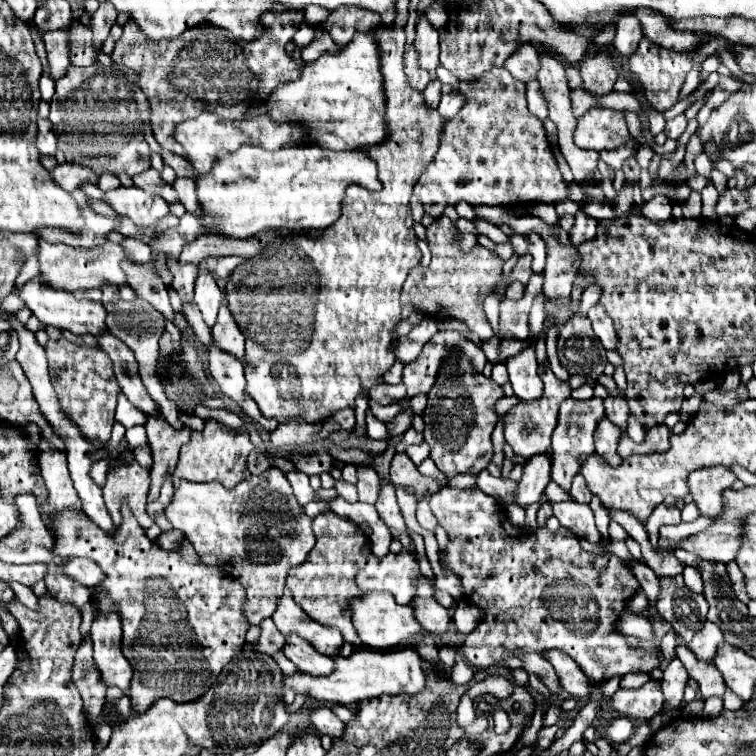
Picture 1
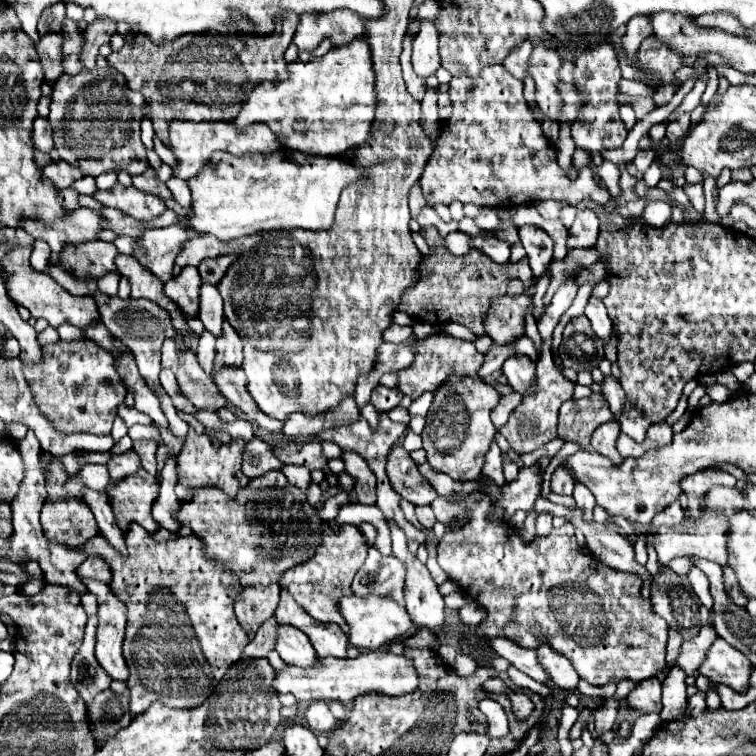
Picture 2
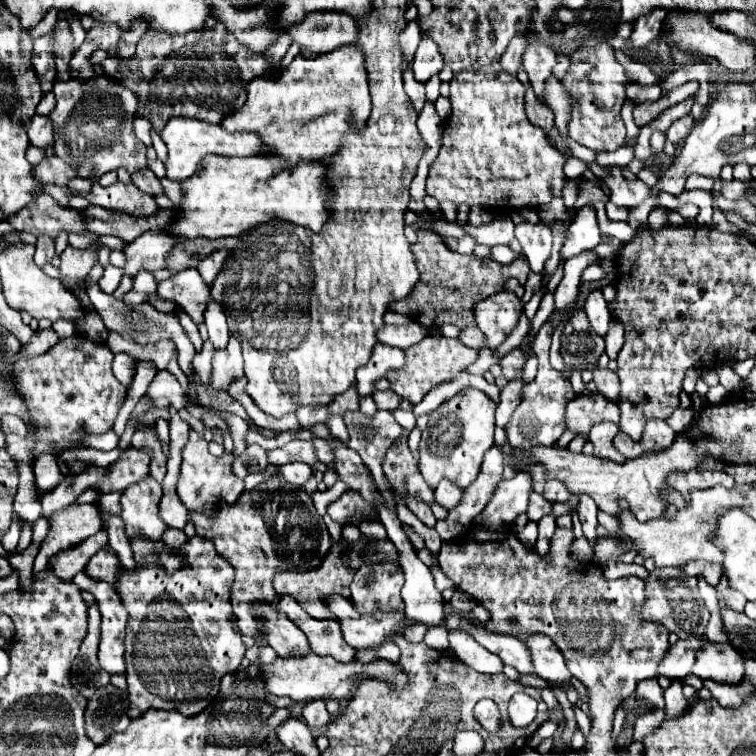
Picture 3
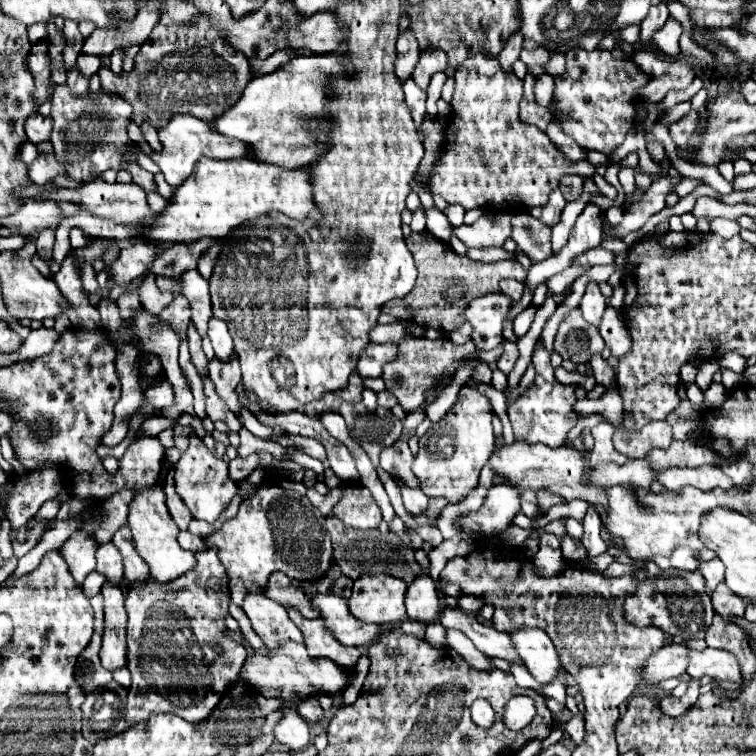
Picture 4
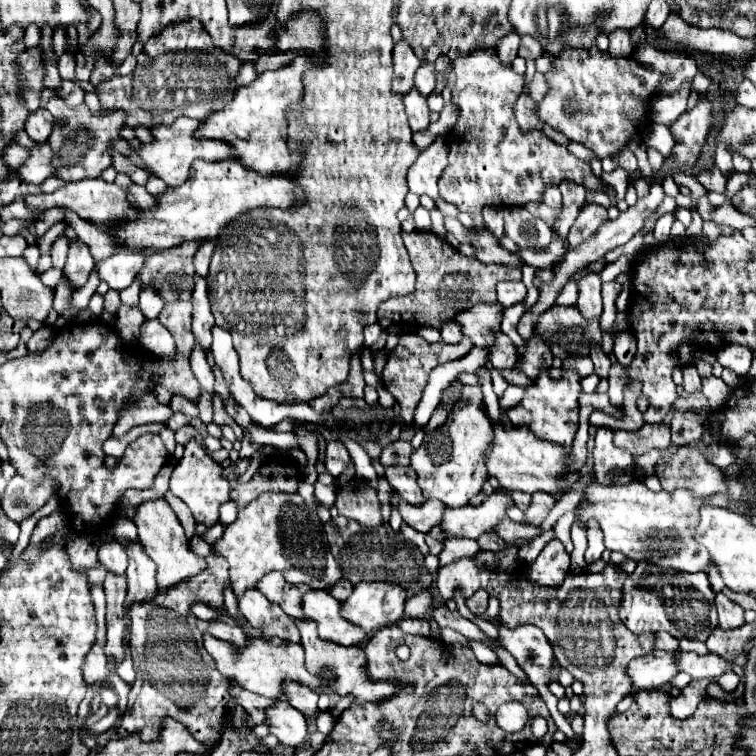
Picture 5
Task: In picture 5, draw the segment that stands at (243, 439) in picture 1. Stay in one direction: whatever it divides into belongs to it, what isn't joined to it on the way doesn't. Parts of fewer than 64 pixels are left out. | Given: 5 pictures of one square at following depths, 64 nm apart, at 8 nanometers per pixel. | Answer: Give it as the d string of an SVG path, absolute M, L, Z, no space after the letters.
M190 440L184 446L184 456L176 464L172 476L170 476L170 492L178 496L186 506L192 510L196 522L202 522L206 526L214 526L218 522L218 508L230 500L230 482L224 476L224 468L212 460L212 456L206 452L204 446L200 446L196 440Z

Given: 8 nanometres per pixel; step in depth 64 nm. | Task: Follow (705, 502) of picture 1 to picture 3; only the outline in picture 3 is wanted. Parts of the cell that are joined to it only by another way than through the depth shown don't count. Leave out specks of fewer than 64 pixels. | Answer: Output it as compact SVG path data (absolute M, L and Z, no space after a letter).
M692 470L692 472L684 472L684 474L672 474L668 478L668 484L682 492L684 496L690 498L692 490L704 490L704 488L712 488L716 484L722 484L726 488L734 486L734 478L726 472L708 472L708 470Z

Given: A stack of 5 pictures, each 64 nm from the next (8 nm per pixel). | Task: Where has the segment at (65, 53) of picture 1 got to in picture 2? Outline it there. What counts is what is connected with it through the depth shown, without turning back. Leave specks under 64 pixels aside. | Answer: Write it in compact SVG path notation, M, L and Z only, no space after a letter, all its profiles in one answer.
M60 32L56 34L44 34L38 42L38 56L44 64L44 80L54 84L56 78L62 74L62 42L64 36Z

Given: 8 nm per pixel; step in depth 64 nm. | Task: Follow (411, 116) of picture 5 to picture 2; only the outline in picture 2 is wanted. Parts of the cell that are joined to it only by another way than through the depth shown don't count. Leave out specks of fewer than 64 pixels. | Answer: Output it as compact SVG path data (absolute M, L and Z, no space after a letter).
M406 36L404 38L404 52L400 56L400 62L402 62L402 72L404 72L404 82L406 82L406 88L408 92L414 96L414 100L422 100L424 92L426 92L426 78L420 78L414 68L412 68L412 62L410 62L410 52L412 52L412 38Z

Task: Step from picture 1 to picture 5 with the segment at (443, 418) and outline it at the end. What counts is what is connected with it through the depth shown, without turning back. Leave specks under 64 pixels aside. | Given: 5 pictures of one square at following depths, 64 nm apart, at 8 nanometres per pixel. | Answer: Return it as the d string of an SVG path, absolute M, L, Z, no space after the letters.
M464 386L462 398L448 412L446 428L436 428L426 432L424 442L418 450L412 452L410 466L416 472L418 486L422 488L424 498L442 500L448 508L466 506L472 496L482 490L482 482L486 480L486 464L484 454L492 448L492 424L484 408L484 396L478 386Z

